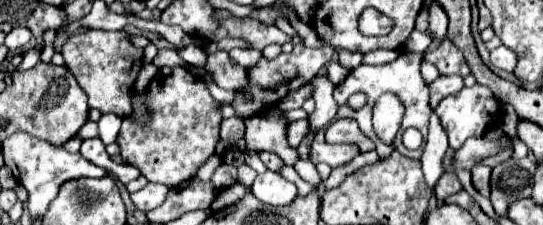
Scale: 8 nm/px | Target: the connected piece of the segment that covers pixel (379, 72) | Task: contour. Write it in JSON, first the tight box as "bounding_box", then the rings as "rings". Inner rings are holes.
{"bounding_box":[333,51,433,159],"rings":[[[405,51],[405,53],[401,53],[401,57],[397,57],[395,61],[387,63],[387,65],[377,65],[377,67],[373,67],[373,65],[359,65],[357,69],[353,69],[353,71],[347,75],[347,79],[345,79],[343,83],[339,83],[339,85],[335,87],[333,97],[335,97],[337,105],[339,105],[339,111],[337,111],[335,117],[337,117],[337,119],[339,119],[339,117],[351,117],[351,119],[355,119],[355,121],[359,123],[361,131],[363,131],[367,137],[375,137],[377,153],[379,153],[381,159],[389,157],[393,149],[397,149],[399,153],[403,153],[403,155],[407,155],[407,157],[411,157],[411,159],[419,159],[421,153],[423,153],[423,145],[421,145],[417,151],[409,151],[409,149],[403,145],[403,141],[401,141],[401,135],[403,135],[403,131],[405,131],[407,127],[417,127],[417,129],[423,133],[423,143],[425,143],[427,127],[429,127],[429,117],[431,117],[431,113],[433,113],[431,107],[429,107],[429,85],[423,81],[423,77],[421,77],[421,73],[419,73],[421,61],[423,61],[423,53],[409,53],[409,51]],[[387,91],[397,93],[399,99],[401,99],[403,105],[405,105],[403,123],[401,123],[401,129],[399,129],[399,133],[397,133],[397,143],[395,143],[393,147],[391,147],[391,145],[387,147],[387,145],[375,135],[375,131],[373,131],[373,127],[371,127],[371,111],[373,111],[375,99],[377,99],[379,95],[387,93]],[[353,93],[363,93],[363,95],[367,95],[367,103],[365,103],[361,109],[351,109],[351,107],[347,105],[347,99],[349,99]]]}

